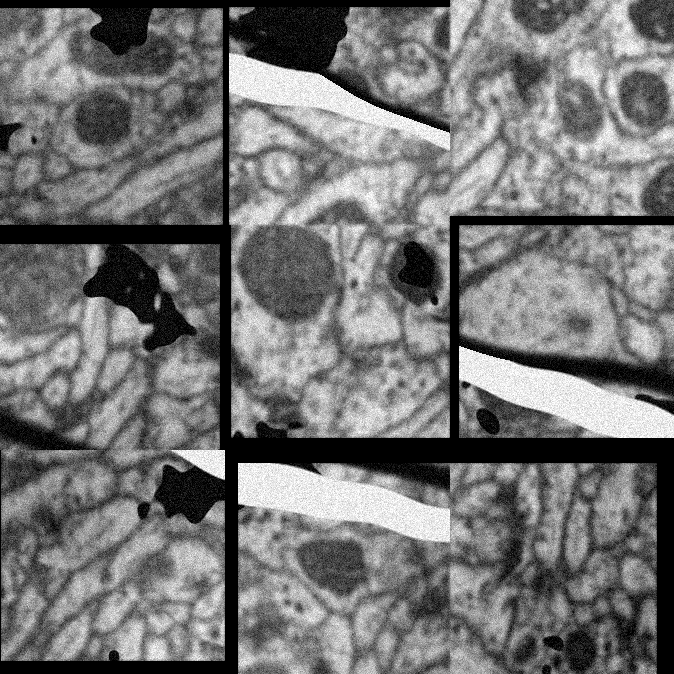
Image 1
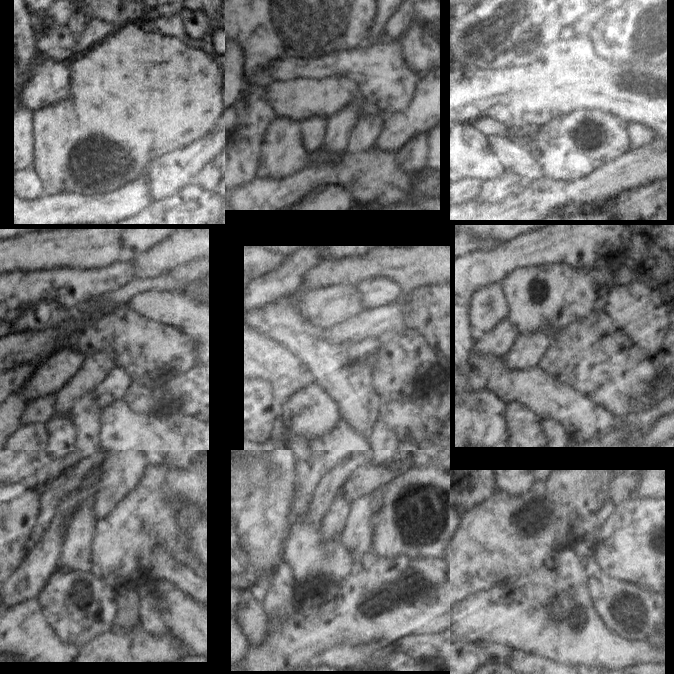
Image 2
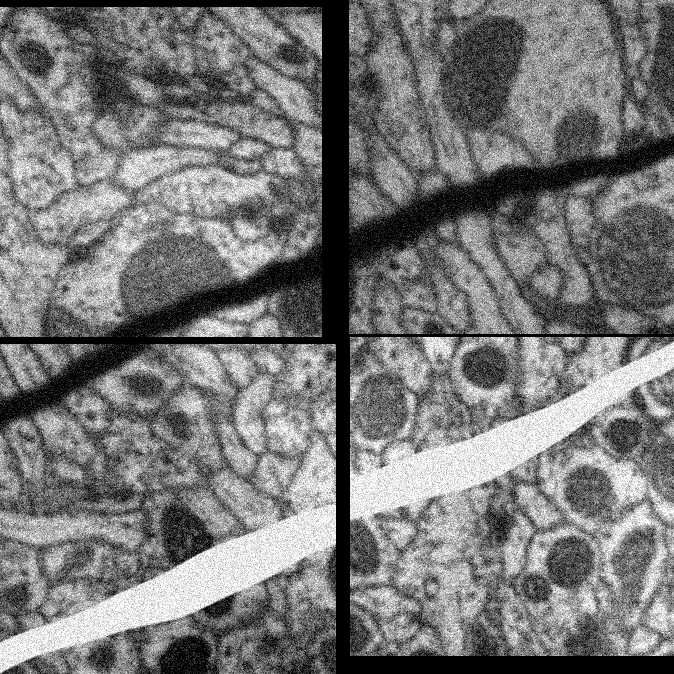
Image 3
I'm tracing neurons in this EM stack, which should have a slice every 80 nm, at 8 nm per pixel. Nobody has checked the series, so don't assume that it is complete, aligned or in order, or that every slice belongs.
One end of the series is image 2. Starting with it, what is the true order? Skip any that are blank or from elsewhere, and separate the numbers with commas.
2, 1, 3

